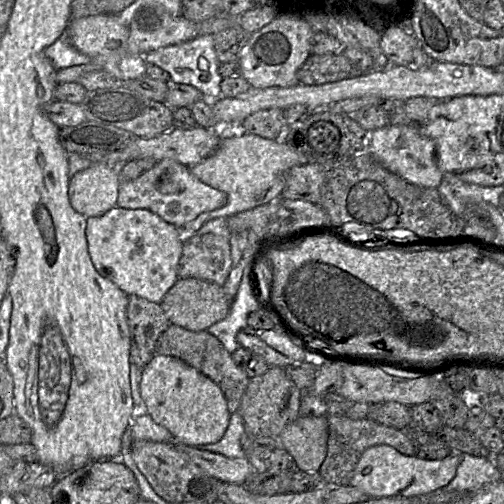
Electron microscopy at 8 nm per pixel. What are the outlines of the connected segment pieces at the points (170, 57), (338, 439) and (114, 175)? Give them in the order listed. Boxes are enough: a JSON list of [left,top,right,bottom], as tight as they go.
[[144,34,223,100],[319,415,416,485],[70,163,120,218]]

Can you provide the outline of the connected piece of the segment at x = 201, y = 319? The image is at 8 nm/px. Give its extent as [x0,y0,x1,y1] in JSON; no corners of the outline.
[160,278,233,331]

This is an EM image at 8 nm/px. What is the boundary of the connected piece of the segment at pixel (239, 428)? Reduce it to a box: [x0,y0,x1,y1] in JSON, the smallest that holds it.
[194,409,247,458]

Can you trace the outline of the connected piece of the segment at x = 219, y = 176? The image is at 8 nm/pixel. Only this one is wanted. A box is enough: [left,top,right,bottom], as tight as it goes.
[182,130,308,236]

